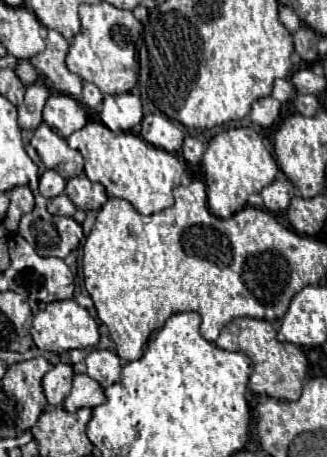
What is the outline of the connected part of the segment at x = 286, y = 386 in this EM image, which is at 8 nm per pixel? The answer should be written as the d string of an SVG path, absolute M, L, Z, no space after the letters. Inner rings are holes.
M235 318L221 330L215 344L223 350L243 352L251 358L253 362L253 374L249 378L251 392L279 400L297 400L301 396L303 380L307 376L307 358L299 346L289 342L279 342L275 328L267 320Z

